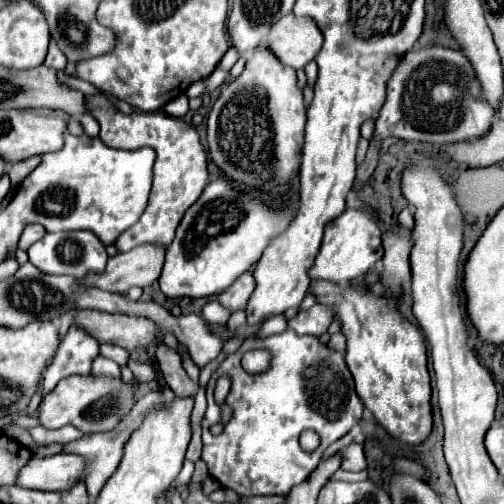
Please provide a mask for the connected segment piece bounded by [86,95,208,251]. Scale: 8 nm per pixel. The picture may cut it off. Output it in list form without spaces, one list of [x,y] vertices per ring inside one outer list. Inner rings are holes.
[[[86,97],[86,103],[90,103],[90,113],[100,123],[100,139],[112,147],[112,149],[140,149],[140,147],[152,147],[156,151],[156,163],[154,163],[154,181],[150,191],[150,201],[142,217],[136,225],[126,229],[122,237],[114,243],[118,251],[130,251],[136,245],[142,243],[160,243],[168,245],[174,239],[174,231],[184,215],[184,211],[200,197],[202,189],[208,183],[208,171],[206,171],[206,151],[198,139],[198,133],[192,125],[188,125],[182,119],[174,119],[166,113],[110,113],[112,105],[100,97]]]

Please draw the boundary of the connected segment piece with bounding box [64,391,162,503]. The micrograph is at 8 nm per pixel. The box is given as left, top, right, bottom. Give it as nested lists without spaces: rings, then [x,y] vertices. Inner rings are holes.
[[[152,391],[144,397],[138,399],[138,403],[132,407],[132,411],[116,425],[116,429],[112,431],[104,431],[104,433],[94,433],[94,435],[86,435],[78,441],[72,441],[72,443],[66,443],[64,445],[64,451],[66,453],[76,453],[76,455],[82,455],[86,459],[86,487],[88,487],[88,495],[90,495],[90,503],[96,501],[102,485],[108,481],[108,477],[116,471],[120,459],[122,459],[122,447],[126,443],[126,439],[130,437],[130,433],[142,423],[142,419],[146,417],[148,409],[158,405],[162,401],[162,391]]]

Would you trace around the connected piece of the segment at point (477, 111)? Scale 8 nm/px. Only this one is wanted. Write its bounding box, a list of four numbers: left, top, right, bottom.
[376,47,494,145]

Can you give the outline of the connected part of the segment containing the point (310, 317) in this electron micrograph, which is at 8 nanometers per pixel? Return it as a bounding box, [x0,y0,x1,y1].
[288,305,334,335]

